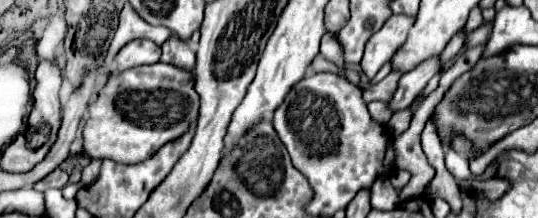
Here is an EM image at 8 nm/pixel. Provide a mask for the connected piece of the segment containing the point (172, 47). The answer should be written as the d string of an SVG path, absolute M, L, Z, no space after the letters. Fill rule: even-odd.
M172 34L172 40L166 40L162 44L162 58L160 60L166 62L166 64L172 64L176 68L192 72L196 56L194 56L194 52L188 48L188 44L184 40L180 40L176 34Z

